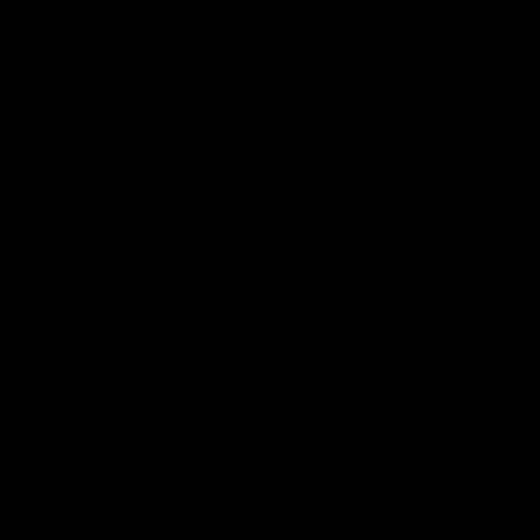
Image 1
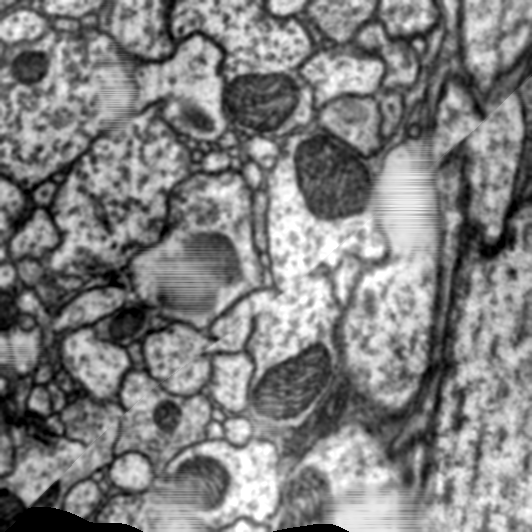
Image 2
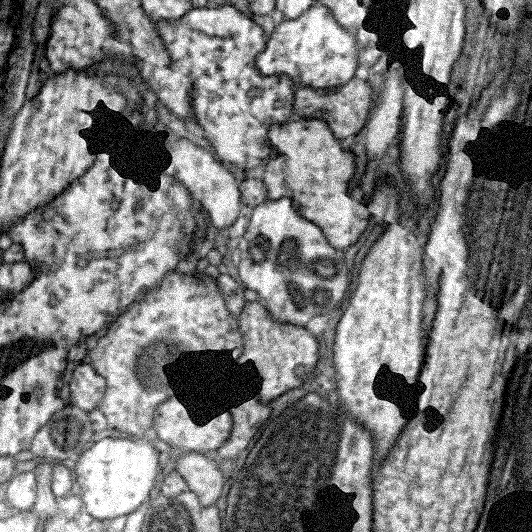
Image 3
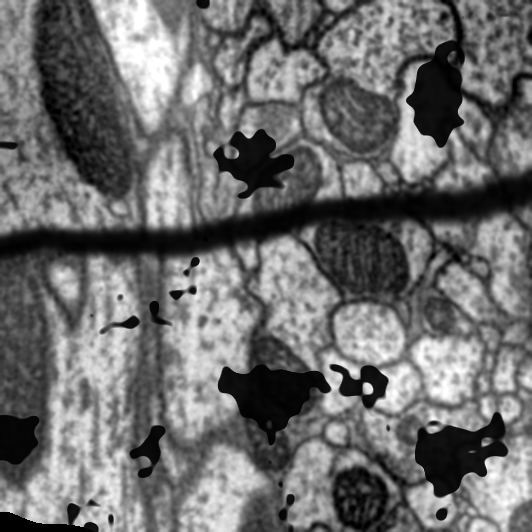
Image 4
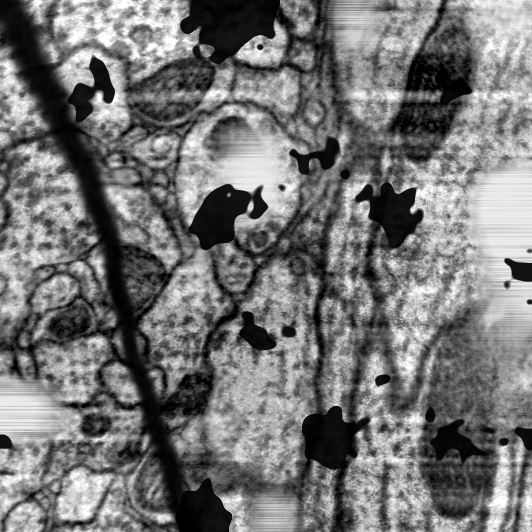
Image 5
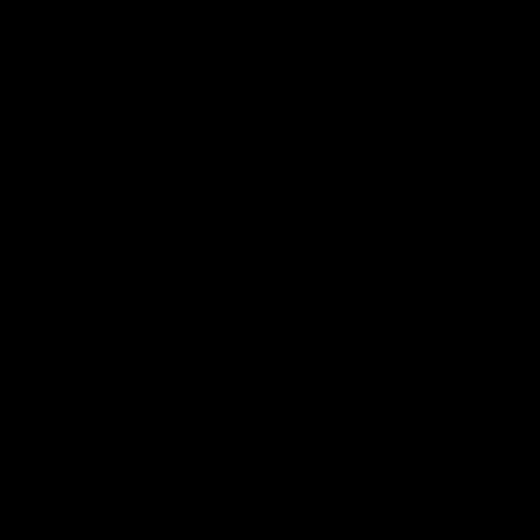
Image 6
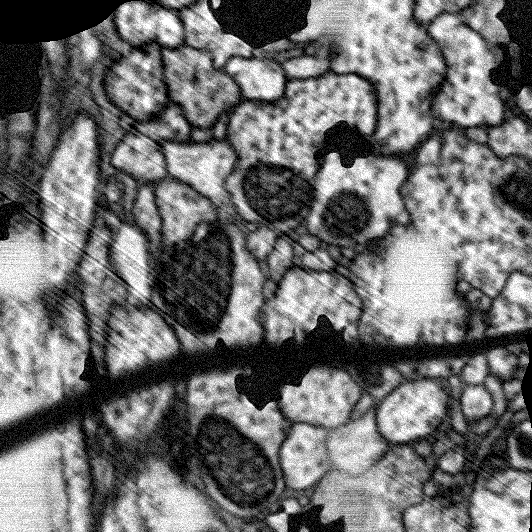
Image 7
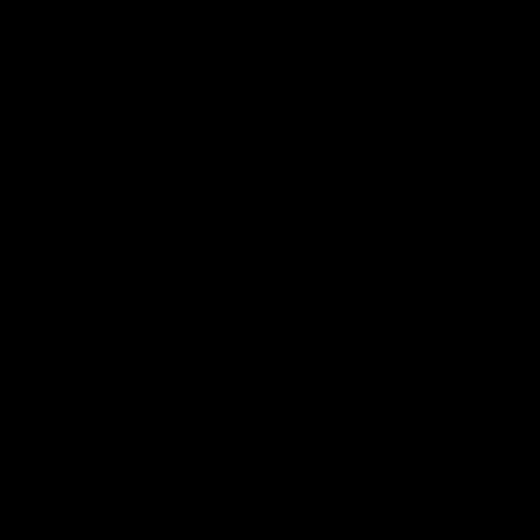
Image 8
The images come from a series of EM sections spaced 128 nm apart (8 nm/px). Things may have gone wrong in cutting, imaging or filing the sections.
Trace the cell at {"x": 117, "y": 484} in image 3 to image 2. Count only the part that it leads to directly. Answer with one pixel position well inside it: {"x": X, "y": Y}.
{"x": 100, "y": 366}

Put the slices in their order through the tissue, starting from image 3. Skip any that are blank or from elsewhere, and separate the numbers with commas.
3, 5, 4, 2, 7

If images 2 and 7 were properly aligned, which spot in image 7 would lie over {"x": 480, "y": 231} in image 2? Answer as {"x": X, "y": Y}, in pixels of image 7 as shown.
{"x": 72, "y": 341}

